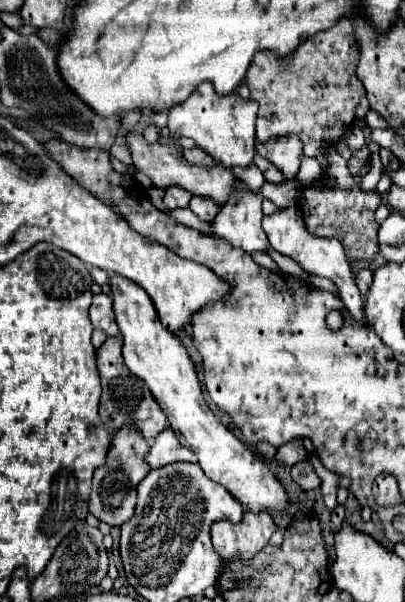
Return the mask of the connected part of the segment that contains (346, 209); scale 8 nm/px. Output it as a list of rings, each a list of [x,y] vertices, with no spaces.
[[[321,179],[307,189],[307,197],[311,199],[303,199],[303,219],[313,235],[335,237],[343,245],[345,255],[351,261],[357,259],[373,261],[377,253],[377,229],[379,229],[375,221],[375,211],[381,205],[381,195],[377,195],[375,191],[363,193],[357,185],[349,191],[339,191],[335,187],[325,185]]]

